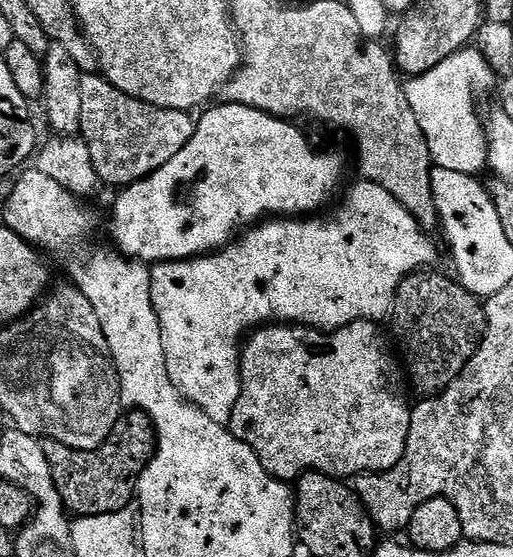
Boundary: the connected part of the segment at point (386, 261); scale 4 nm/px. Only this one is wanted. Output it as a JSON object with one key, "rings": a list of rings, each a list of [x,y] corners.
{"rings":[[[361,179],[355,181],[355,185],[350,190],[348,190],[349,188],[345,190],[345,193],[347,192],[346,198],[344,198],[344,193],[341,200],[337,202],[337,205],[339,204],[338,210],[331,217],[310,215],[305,219],[266,219],[245,230],[241,236],[231,241],[225,249],[220,249],[216,253],[207,253],[204,257],[192,257],[189,261],[163,261],[150,269],[150,282],[152,283],[150,294],[152,295],[152,303],[156,307],[156,315],[160,319],[160,331],[164,343],[164,355],[168,363],[168,375],[183,397],[190,404],[195,405],[204,415],[208,415],[208,419],[224,426],[230,424],[230,416],[236,407],[236,399],[240,399],[240,391],[242,390],[243,338],[251,331],[271,323],[289,323],[301,325],[308,329],[333,331],[343,329],[345,325],[351,325],[357,321],[381,322],[381,317],[384,316],[383,318],[385,318],[393,310],[394,296],[402,280],[410,276],[411,273],[419,272],[425,266],[422,265],[425,261],[433,259],[434,245],[426,238],[429,236],[418,224],[418,220],[400,202],[392,195],[388,195],[388,191],[384,191],[384,187],[380,187],[376,183]]]}

